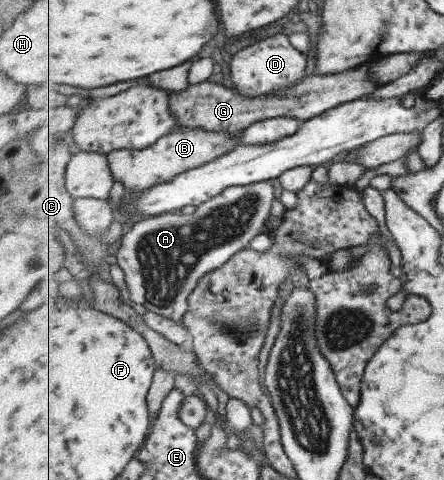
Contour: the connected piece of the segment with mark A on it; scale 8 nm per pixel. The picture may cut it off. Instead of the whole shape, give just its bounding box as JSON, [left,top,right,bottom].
[115,181,276,326]

